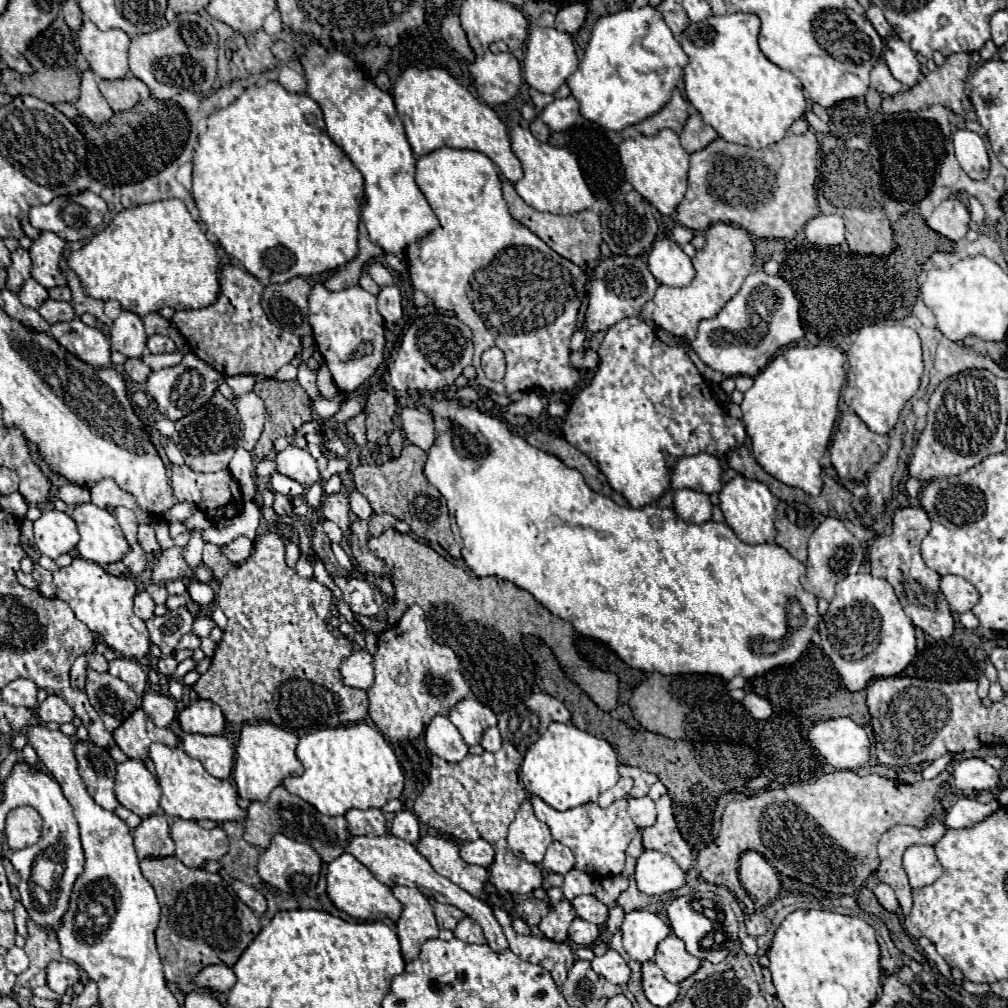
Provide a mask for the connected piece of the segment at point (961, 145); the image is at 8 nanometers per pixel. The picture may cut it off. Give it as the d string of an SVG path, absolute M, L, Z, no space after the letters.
M958 129L954 133L954 151L960 167L966 171L970 179L986 179L990 161L984 147L984 141L978 133L972 133L968 129Z

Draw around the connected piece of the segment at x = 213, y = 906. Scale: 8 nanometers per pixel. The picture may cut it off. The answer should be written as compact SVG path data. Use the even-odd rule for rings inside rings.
M144 857L140 861L140 869L144 877L152 883L160 907L162 907L162 917L160 925L156 929L156 947L160 953L160 959L164 963L164 977L166 981L172 983L190 983L200 969L206 965L228 965L232 967L238 957L244 953L244 949L252 943L252 939L258 935L262 929L260 919L256 913L244 905L234 889L216 873L208 873L204 869L190 869L184 867L176 857Z

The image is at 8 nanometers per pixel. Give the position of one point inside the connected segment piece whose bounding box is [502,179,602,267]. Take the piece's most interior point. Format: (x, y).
(577, 237)

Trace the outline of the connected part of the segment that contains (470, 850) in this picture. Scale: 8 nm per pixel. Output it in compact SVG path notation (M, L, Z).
M476 839L476 841L468 841L468 843L460 845L460 857L466 863L480 865L480 867L488 869L492 865L492 859L494 859L494 849L488 841Z

